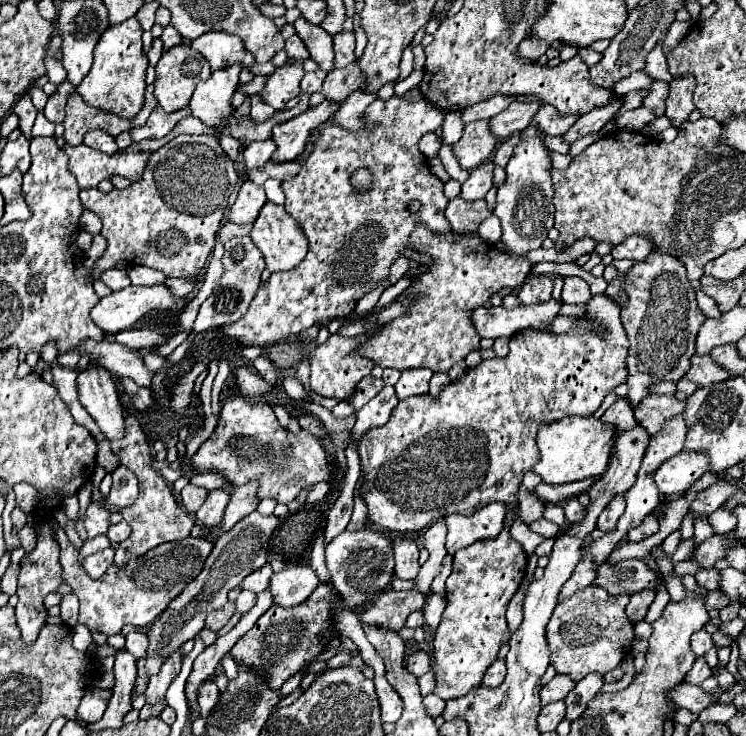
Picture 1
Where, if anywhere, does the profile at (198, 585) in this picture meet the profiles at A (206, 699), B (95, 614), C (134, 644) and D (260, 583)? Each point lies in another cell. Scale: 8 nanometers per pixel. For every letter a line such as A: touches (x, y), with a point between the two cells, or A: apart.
A: apart
B: touches (185, 587)
C: touches (147, 645)
D: touches (252, 572)

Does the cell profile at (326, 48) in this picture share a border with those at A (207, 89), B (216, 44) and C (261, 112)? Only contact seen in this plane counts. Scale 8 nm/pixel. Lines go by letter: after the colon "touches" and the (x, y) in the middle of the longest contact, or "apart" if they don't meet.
A: apart
B: apart
C: apart

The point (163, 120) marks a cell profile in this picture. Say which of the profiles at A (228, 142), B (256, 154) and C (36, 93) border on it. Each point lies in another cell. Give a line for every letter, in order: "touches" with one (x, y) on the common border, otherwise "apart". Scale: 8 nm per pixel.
A: apart
B: apart
C: apart

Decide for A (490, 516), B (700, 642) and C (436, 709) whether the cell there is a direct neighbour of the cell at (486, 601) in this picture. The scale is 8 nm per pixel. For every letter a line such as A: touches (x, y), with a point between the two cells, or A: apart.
A: touches (486, 539)
B: apart
C: touches (438, 696)

